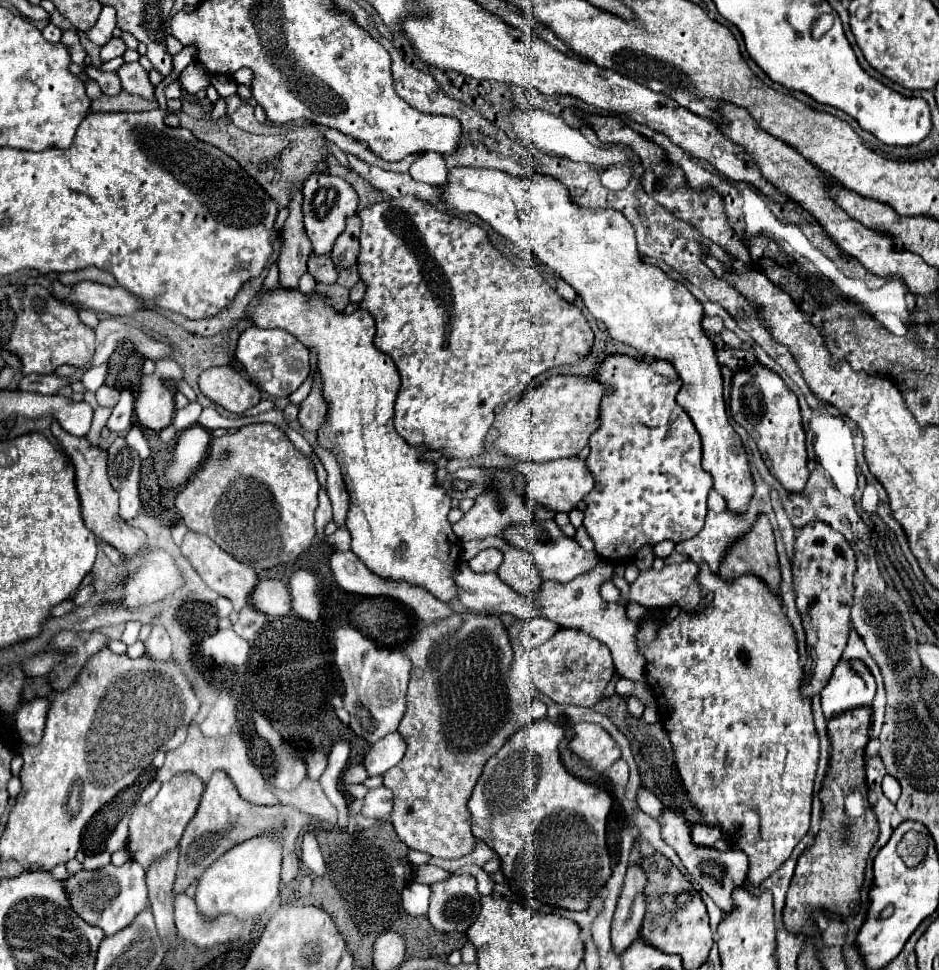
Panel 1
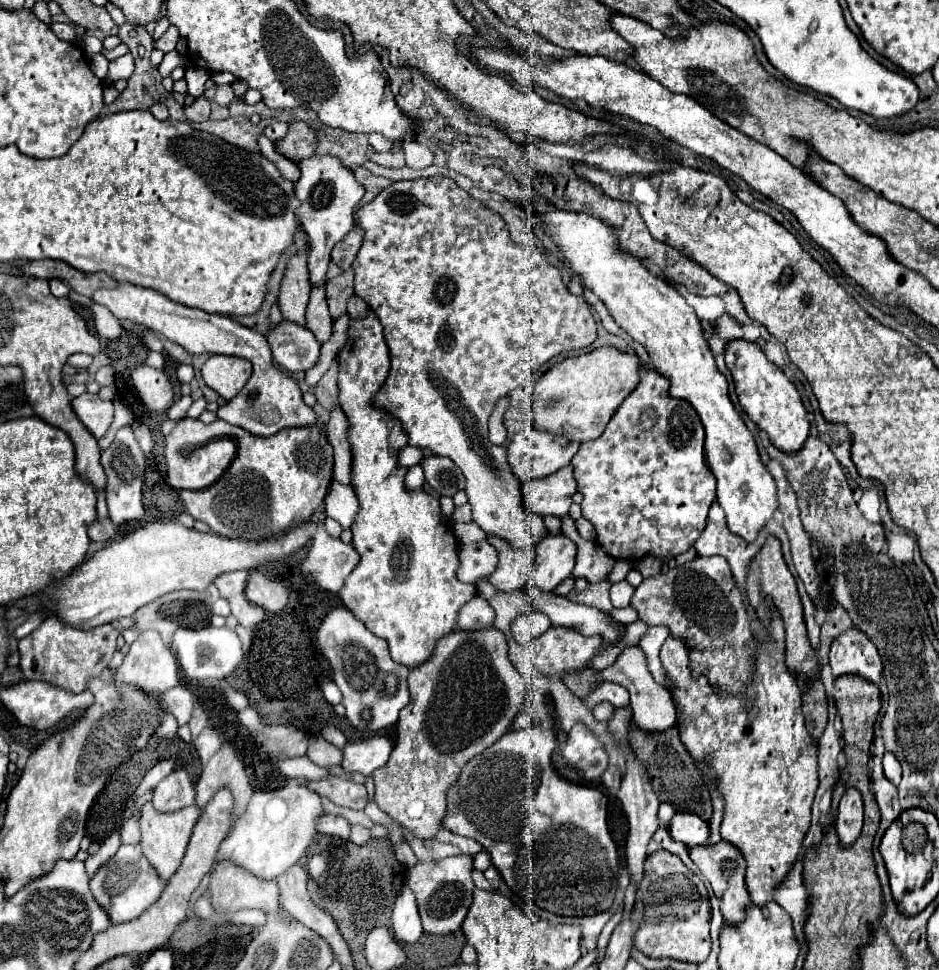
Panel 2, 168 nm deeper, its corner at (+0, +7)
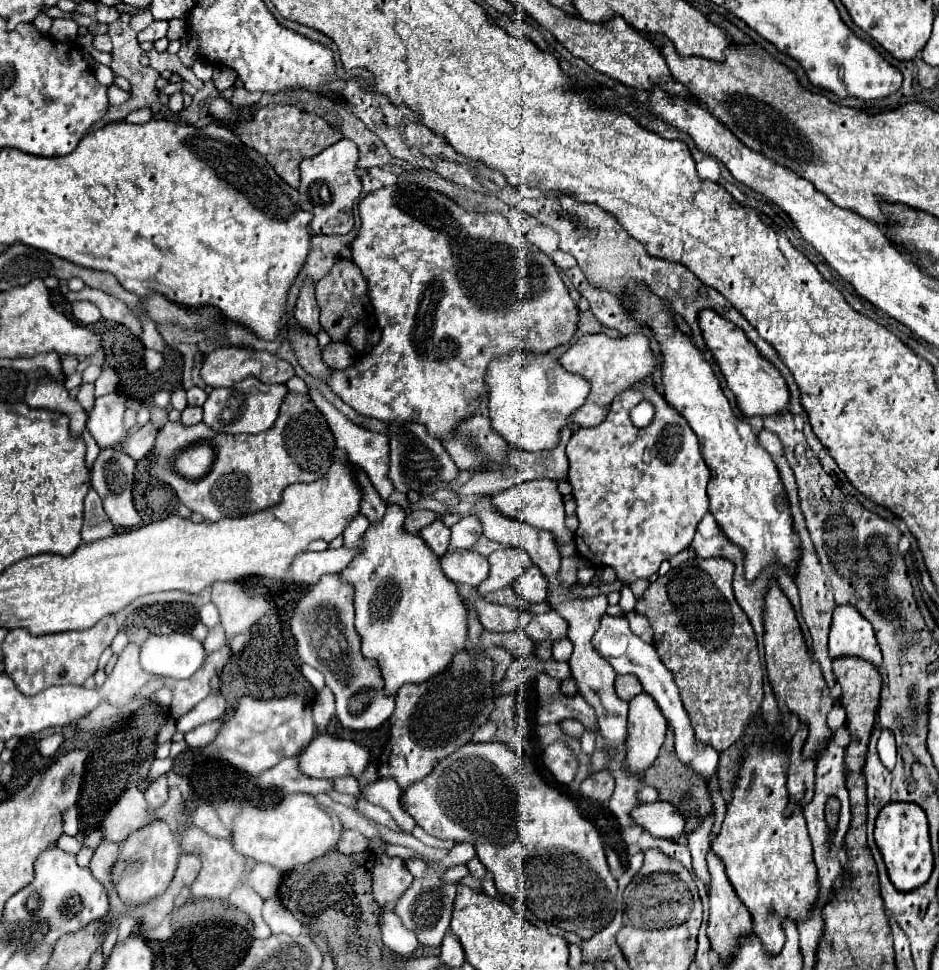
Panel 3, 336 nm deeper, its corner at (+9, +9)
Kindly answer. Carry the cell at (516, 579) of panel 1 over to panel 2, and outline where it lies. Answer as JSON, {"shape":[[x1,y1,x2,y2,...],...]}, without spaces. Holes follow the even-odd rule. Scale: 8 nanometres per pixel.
{"shape":[[487,536,487,540,495,546,499,556,497,570,489,576,489,582,493,584,493,588,499,592,523,590,535,562,535,552,509,548,509,542,495,536]]}

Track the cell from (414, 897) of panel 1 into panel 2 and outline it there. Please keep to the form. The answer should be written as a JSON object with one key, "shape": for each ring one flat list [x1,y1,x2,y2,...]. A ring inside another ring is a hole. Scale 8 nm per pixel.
{"shape":[[403,886,399,898,393,906,391,924,393,924,391,930,393,930,395,938,405,944,415,944,423,934,419,912,417,912,417,902,413,900,413,892,407,886]]}

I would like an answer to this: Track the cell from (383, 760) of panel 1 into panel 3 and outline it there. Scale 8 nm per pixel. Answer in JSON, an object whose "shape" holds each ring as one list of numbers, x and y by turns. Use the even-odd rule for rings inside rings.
{"shape":[[322,734,298,756,300,770,312,778,358,778,370,764,370,752,352,740]]}

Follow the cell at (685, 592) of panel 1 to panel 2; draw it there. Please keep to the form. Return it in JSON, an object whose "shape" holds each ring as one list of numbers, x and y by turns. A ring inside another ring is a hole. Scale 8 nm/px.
{"shape":[[697,556,683,566,643,580,631,598,631,606,645,624,667,626,671,636,685,640,691,674,705,676,715,692,721,692,721,696,737,696,747,690,747,678,755,662,753,630,743,596,723,556]]}

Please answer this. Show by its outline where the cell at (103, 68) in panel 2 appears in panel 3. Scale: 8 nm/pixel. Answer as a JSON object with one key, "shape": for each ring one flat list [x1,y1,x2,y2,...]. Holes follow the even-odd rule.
{"shape":[[94,64,94,76,96,76,96,80,98,80,100,84,104,84,104,86,112,84,112,78,114,78,112,70,110,70,108,66,102,66,102,64]]}

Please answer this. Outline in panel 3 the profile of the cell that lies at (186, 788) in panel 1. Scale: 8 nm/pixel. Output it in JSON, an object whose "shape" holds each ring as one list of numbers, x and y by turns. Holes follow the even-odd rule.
{"shape":[[162,774,156,782,152,782,152,784,146,788,144,796,146,796,146,800,148,800,148,804,150,804,152,808,158,808,158,806,162,806,162,804,168,800,168,790,170,790,170,786,168,786,168,776]]}

